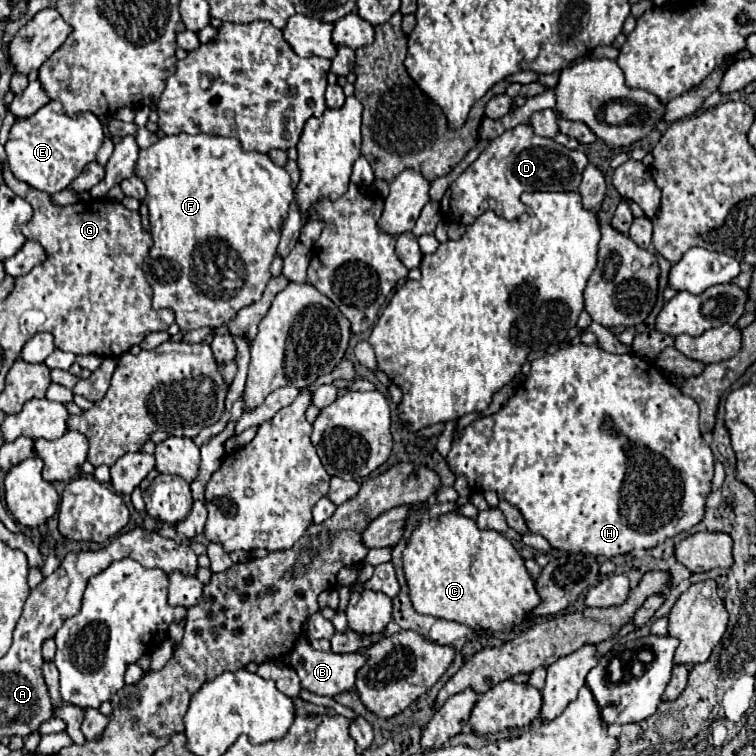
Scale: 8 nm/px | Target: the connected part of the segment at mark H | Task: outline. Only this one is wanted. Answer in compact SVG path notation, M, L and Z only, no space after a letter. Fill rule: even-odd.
M574 344L568 348L562 348L554 354L546 354L542 358L532 360L530 374L526 382L516 390L516 394L506 402L502 410L490 416L480 416L472 424L468 424L462 434L452 440L452 448L446 456L450 470L456 476L464 476L468 480L468 486L476 492L498 492L500 500L510 502L516 506L530 532L544 536L552 548L564 550L564 552L584 552L594 556L622 556L630 550L644 548L650 550L658 544L662 544L666 538L672 538L694 524L698 524L704 518L704 504L706 496L710 492L710 482L714 476L714 456L710 446L702 440L700 428L698 428L698 404L690 396L684 396L668 378L662 374L660 368L656 368L654 362L648 362L632 352L628 354L610 354L604 352L600 346L586 346L586 344Z

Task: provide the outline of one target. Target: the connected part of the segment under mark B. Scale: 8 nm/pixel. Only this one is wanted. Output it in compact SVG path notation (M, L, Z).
M304 636L298 640L298 644L290 654L290 664L298 672L302 688L318 696L336 696L340 692L352 690L356 672L364 666L364 662L366 662L366 656L362 654L334 654L334 652L314 650Z

